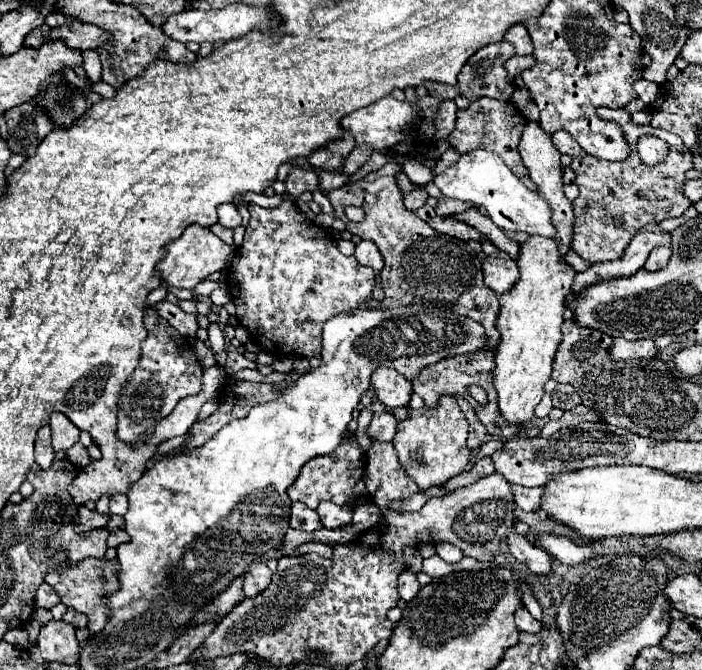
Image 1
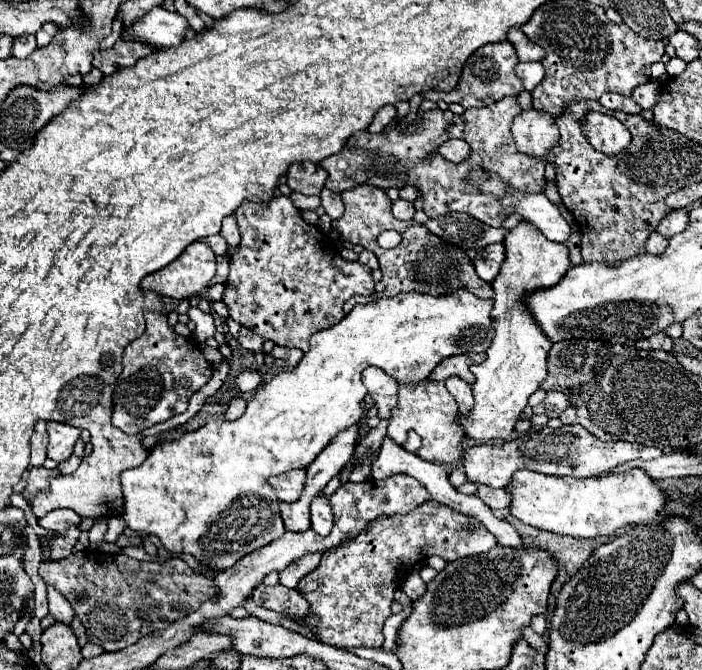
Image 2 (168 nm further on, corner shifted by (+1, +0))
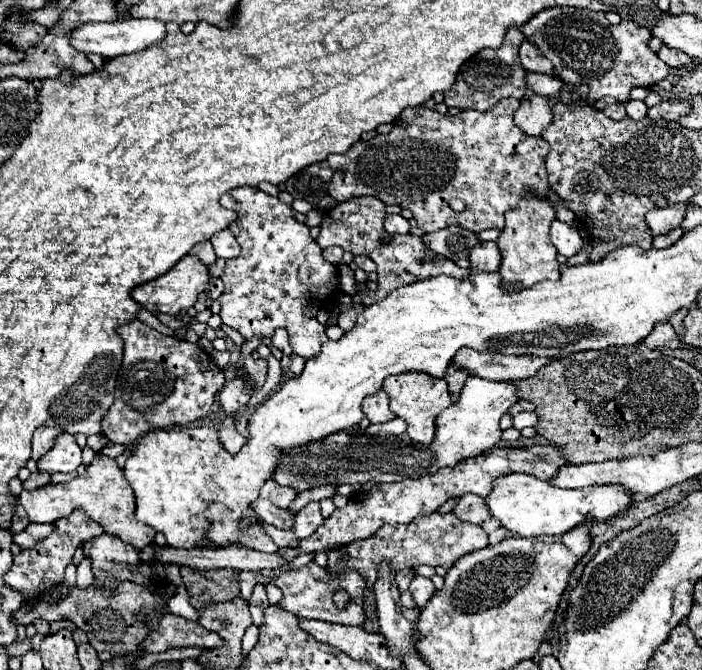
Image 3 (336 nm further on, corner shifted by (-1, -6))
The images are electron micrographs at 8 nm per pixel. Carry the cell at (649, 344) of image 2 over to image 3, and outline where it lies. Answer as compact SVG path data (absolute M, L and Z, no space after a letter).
M659 323L659 327L655 327L655 331L651 331L651 335L647 335L647 339L643 339L643 343L649 349L659 349L659 347L677 349L677 347L681 347L679 335L675 333L671 323Z

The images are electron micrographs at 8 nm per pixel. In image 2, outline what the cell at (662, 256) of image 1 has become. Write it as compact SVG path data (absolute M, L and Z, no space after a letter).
M651 233L651 237L645 243L645 249L647 249L649 255L657 257L657 255L661 255L667 249L667 239L663 239L659 233Z

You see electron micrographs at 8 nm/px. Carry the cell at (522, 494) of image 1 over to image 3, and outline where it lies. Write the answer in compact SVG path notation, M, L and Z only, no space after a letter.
M463 495L457 499L455 507L453 507L453 515L457 515L459 519L479 525L485 519L489 519L489 511L483 503L483 499L479 495Z

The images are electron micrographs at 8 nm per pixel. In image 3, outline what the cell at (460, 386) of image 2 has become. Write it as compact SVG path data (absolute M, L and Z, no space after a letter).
M449 367L449 371L447 371L447 375L445 375L445 381L449 383L449 393L451 393L451 399L453 401L457 401L459 399L459 393L461 393L461 387L463 387L463 383L467 381L467 377L469 377L469 371L467 369L463 369L463 367Z

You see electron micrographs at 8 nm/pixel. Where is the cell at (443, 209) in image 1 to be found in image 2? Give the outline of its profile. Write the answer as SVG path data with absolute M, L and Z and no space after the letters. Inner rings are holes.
M505 97L487 107L465 109L463 115L455 115L451 111L441 111L441 109L427 111L421 115L421 119L415 119L405 131L399 131L395 127L385 133L357 131L347 139L345 147L339 153L319 163L329 173L325 187L335 193L341 193L345 189L353 189L355 185L363 183L377 185L381 189L389 187L401 189L403 185L409 183L423 191L425 195L423 211L433 219L449 211L461 211L469 213L471 217L491 227L501 227L507 213L501 211L501 207L497 205L499 201L489 193L481 191L473 193L473 189L463 183L463 177L471 167L483 167L499 173L515 189L529 193L543 193L545 187L543 171L547 161L519 153L511 137L513 117L517 117L517 113L521 111L523 109L515 97ZM447 139L463 139L471 147L471 155L461 163L451 163L443 155L435 153L439 145L445 143ZM427 155L433 155L433 159L425 161Z

